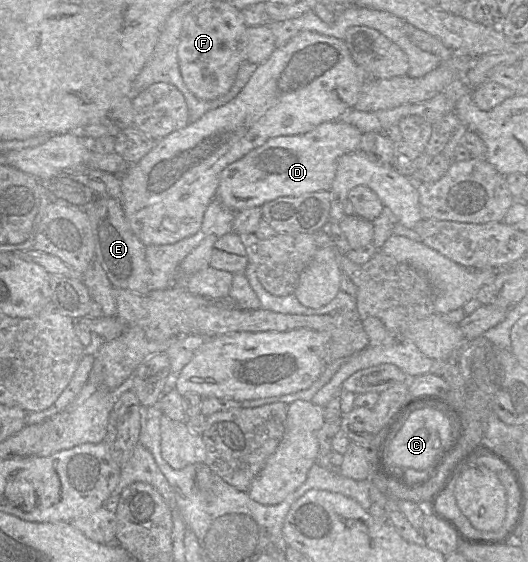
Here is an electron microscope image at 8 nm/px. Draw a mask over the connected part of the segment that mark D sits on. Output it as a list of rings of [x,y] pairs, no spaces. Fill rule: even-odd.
[[[334,120],[304,134],[270,138],[221,172],[216,198],[225,207],[239,212],[280,197],[328,191],[336,175],[338,158],[360,151],[362,135],[357,127]]]

